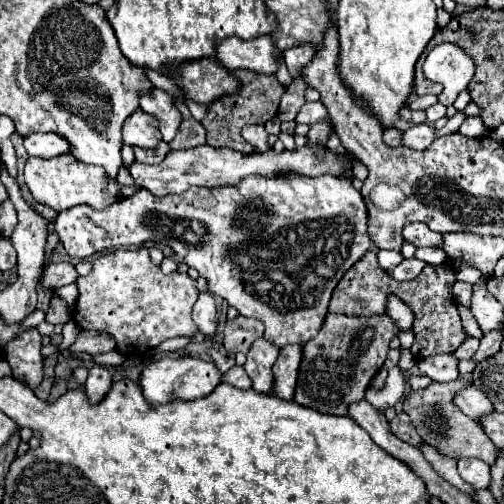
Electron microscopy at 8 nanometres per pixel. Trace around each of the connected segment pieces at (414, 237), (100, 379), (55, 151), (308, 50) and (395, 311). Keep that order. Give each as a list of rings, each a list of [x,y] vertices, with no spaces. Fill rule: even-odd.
[[[408,224],[402,230],[402,236],[406,242],[412,242],[414,246],[442,246],[442,234],[430,230],[424,224]]]
[[[94,366],[90,370],[90,376],[84,384],[84,390],[86,390],[86,396],[90,400],[90,404],[100,404],[104,400],[104,396],[108,394],[112,386],[112,374],[108,368],[104,366]]]
[[[54,132],[30,134],[28,138],[24,138],[24,146],[30,156],[38,156],[38,158],[62,156],[62,154],[68,154],[72,148],[64,136],[54,134]]]
[[[296,46],[296,48],[290,48],[290,50],[284,50],[284,62],[286,62],[292,78],[298,78],[300,72],[304,70],[304,66],[310,64],[312,58],[314,58],[312,46]]]
[[[396,294],[388,296],[388,314],[394,318],[394,322],[398,322],[400,330],[408,330],[414,322],[414,312]]]

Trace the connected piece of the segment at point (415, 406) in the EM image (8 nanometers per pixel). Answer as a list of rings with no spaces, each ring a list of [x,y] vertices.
[[[454,380],[448,384],[440,384],[440,382],[432,382],[426,390],[412,390],[406,398],[404,398],[404,412],[410,416],[412,424],[416,426],[420,438],[424,442],[428,442],[430,446],[436,446],[442,454],[450,456],[450,458],[480,458],[488,464],[494,462],[498,448],[490,442],[490,438],[486,436],[486,432],[482,430],[482,426],[468,418],[466,414],[462,414],[462,410],[458,410],[452,402],[454,394],[458,390],[462,390],[464,386],[468,386],[466,380]]]

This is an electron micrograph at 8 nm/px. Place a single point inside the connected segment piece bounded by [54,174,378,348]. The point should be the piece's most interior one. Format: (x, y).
(274, 248)

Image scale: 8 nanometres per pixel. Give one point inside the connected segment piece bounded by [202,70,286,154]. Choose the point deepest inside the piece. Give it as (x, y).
(257, 102)

